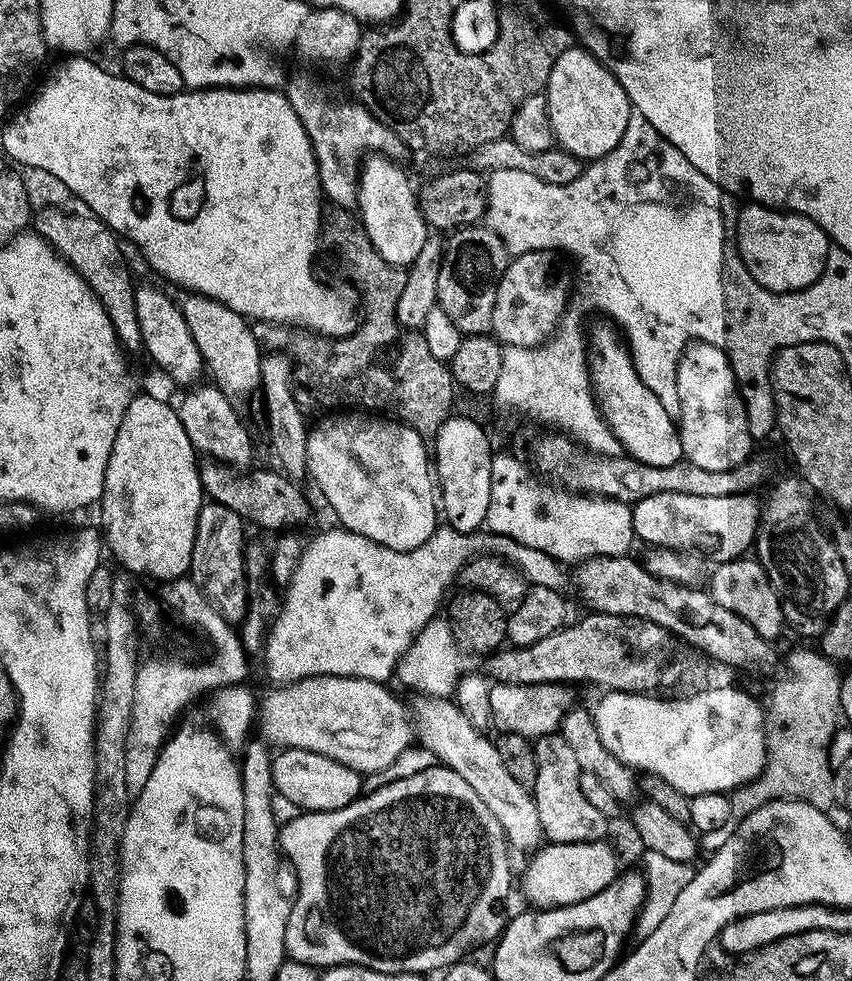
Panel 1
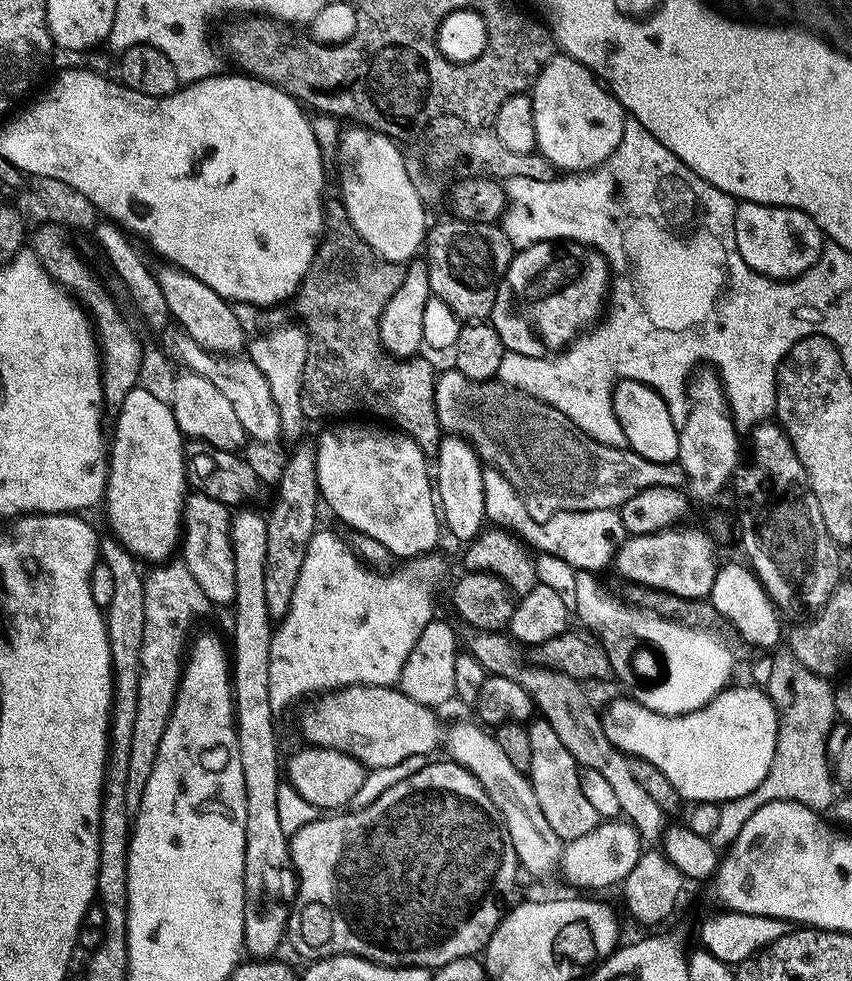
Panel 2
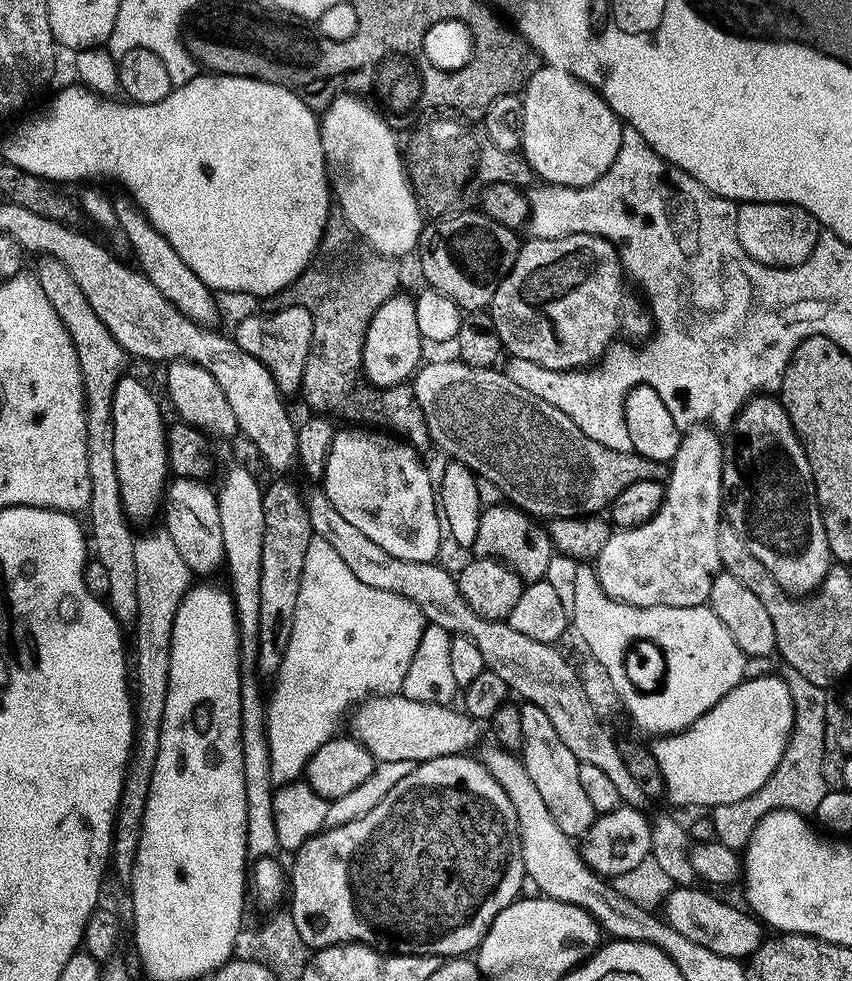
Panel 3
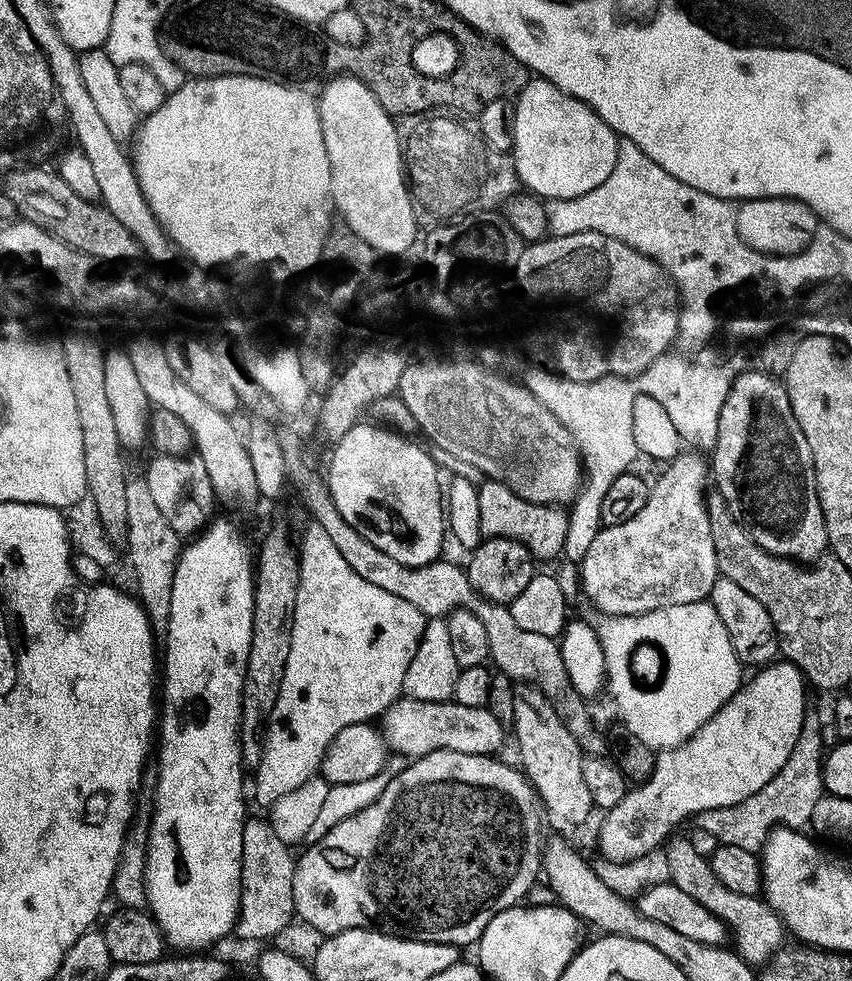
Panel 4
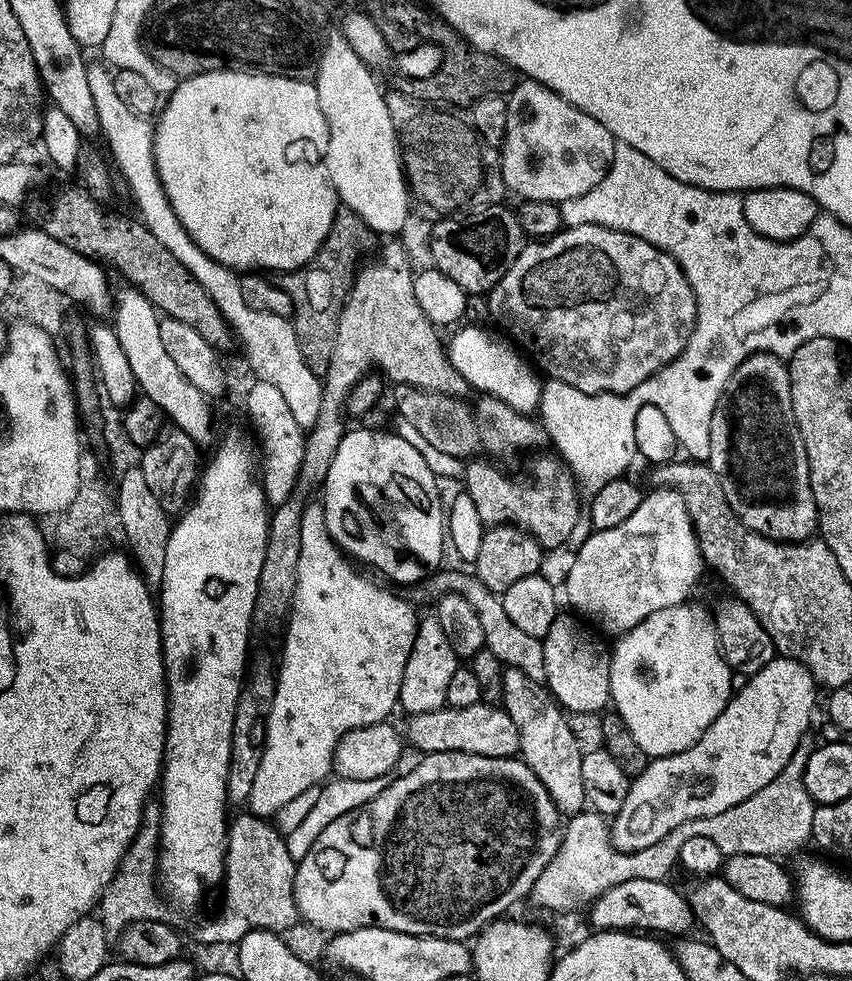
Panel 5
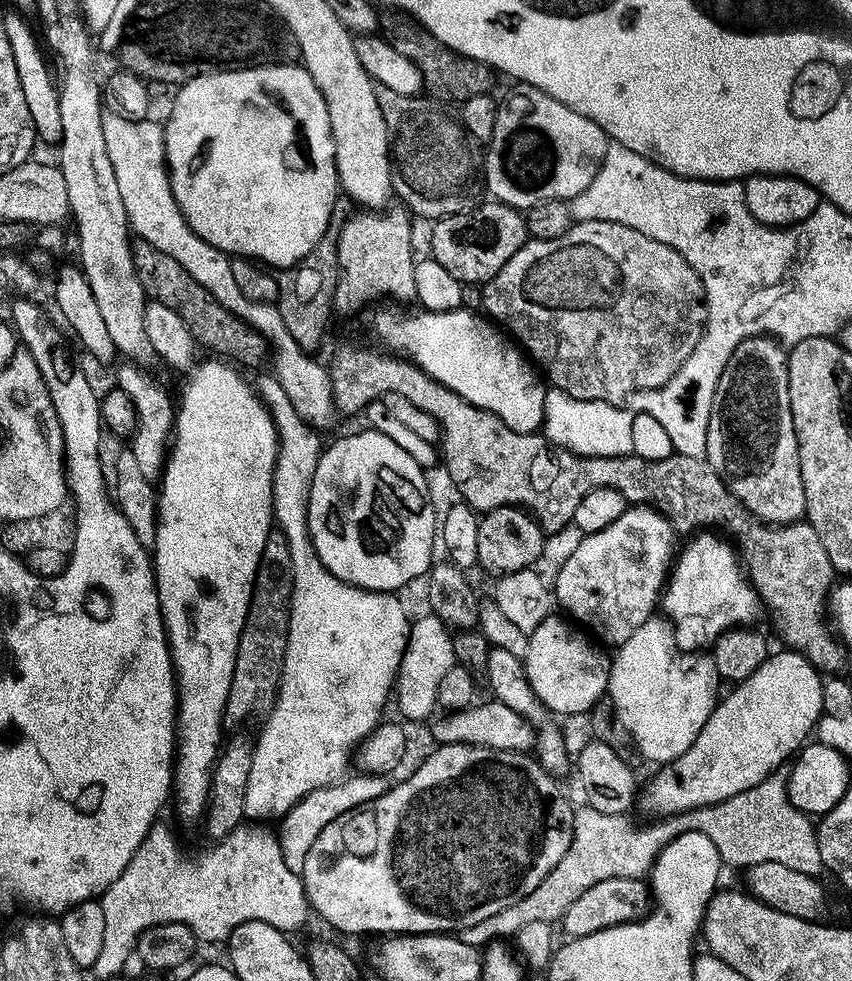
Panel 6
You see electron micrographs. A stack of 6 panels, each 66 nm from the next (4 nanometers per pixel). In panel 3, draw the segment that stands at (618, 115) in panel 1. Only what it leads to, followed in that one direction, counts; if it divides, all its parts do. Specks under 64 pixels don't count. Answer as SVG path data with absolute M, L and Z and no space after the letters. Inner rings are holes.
M540 66L528 77L528 83L522 89L523 96L524 117L518 123L519 147L533 173L539 179L541 176L544 184L554 184L558 188L586 188L603 178L618 158L626 136L621 117L616 115L599 91L570 75L566 68Z

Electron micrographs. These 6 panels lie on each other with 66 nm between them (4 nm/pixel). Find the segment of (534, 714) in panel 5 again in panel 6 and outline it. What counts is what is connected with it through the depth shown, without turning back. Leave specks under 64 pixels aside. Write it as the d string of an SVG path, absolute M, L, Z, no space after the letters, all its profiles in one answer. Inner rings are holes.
M493 647L488 654L488 671L486 673L488 684L492 687L491 695L502 702L502 706L510 706L516 714L522 714L538 729L538 735L534 745L534 755L540 765L550 774L559 773L559 768L568 760L568 744L560 733L560 728L555 724L553 713L549 711L531 688L527 678L525 661L509 651Z

